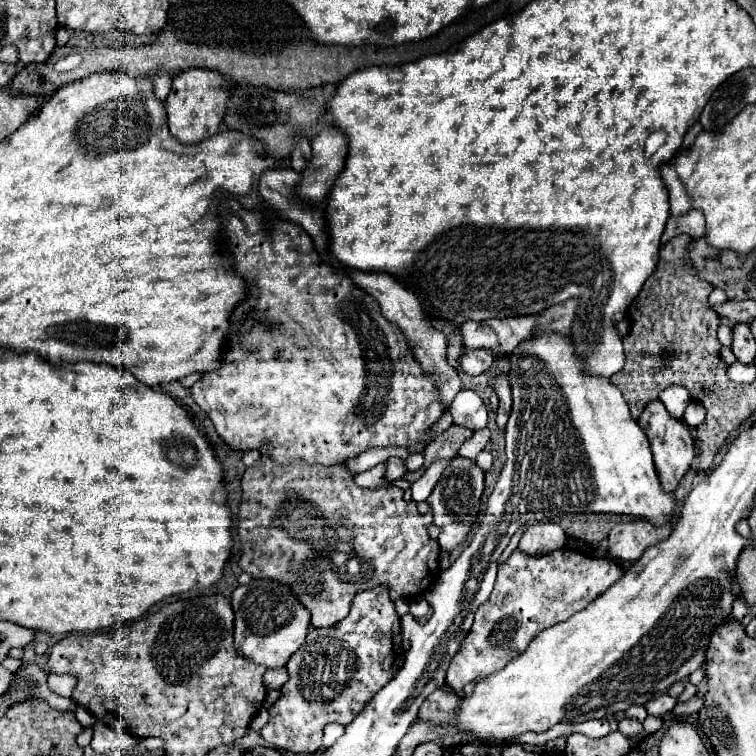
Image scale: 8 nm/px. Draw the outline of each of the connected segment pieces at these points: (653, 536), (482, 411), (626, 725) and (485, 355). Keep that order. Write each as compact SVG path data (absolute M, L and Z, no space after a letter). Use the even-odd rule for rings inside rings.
M644 520L616 524L608 534L608 554L626 562L636 562L646 548L666 540L672 528L672 524L656 528Z
M462 390L450 406L450 414L454 418L454 424L470 428L470 430L480 430L486 428L488 424L488 412L480 396L472 390Z
M624 718L624 720L620 720L620 722L618 722L618 730L624 732L626 736L630 736L630 738L636 738L638 742L642 742L642 740L646 738L642 724L636 722L634 718Z
M464 350L462 358L460 358L460 364L462 364L464 374L478 376L494 364L494 356L488 350Z

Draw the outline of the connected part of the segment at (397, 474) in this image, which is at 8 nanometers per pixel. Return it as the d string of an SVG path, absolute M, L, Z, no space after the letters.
M392 458L392 460L390 460L390 464L388 464L388 468L386 468L384 478L386 478L388 482L392 482L392 480L402 478L402 476L404 476L404 472L406 472L406 466L402 464L402 460L400 460L400 458Z

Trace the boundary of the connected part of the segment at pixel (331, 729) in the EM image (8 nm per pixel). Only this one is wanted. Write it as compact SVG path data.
M330 722L324 726L324 746L332 746L344 734L344 726L338 722Z

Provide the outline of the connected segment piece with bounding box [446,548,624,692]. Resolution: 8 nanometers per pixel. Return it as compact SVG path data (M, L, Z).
M558 548L544 556L512 552L498 568L496 586L490 598L476 610L474 626L450 662L446 684L454 692L462 692L466 682L478 682L504 668L514 656L524 652L530 640L534 640L534 634L584 610L622 576L624 568L616 560L590 558L572 548Z

